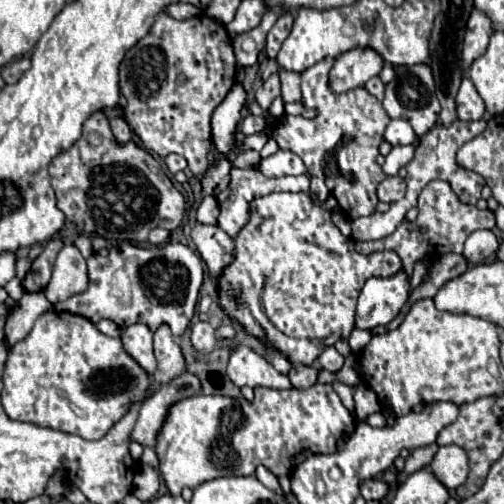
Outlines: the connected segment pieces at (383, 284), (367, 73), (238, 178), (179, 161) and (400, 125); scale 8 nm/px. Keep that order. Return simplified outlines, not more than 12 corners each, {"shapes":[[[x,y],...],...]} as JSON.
{"shapes":[[[371,277],[357,301],[357,327],[395,319],[409,297],[409,277]],[[349,49],[329,73],[335,93],[363,87],[385,61],[375,49]],[[231,169],[219,193],[217,225],[231,237],[249,221],[249,203],[275,191],[309,193],[309,175],[269,179]],[[181,155],[165,157],[171,173],[187,169],[187,161]],[[393,119],[385,129],[391,145],[415,143],[413,127],[405,119]]]}

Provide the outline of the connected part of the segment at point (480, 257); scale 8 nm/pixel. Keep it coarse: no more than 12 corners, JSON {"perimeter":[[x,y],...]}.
{"perimeter":[[475,231],[465,241],[469,265],[489,263],[499,241],[493,231]]}

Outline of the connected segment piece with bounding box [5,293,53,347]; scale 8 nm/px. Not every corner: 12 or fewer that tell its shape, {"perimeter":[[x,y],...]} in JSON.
{"perimeter":[[23,293],[5,323],[5,345],[31,333],[53,305],[43,293]]}

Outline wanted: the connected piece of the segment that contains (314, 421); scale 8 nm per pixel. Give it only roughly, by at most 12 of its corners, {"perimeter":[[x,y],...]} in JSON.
{"perimeter":[[331,385],[195,395],[157,437],[171,495],[283,477],[353,425]]}

